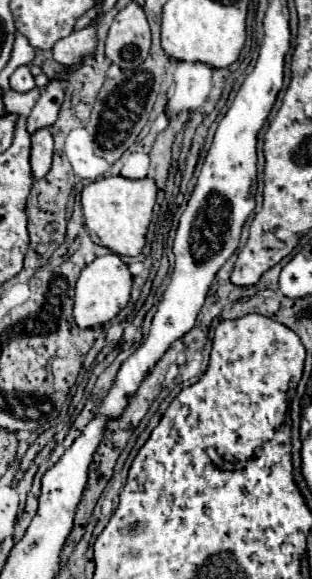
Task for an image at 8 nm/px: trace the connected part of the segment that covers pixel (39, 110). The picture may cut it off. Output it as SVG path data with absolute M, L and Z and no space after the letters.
M53 79L45 89L41 89L41 97L35 103L31 115L27 117L29 135L43 127L51 127L57 121L61 103L63 103L63 89L61 89L61 83Z

